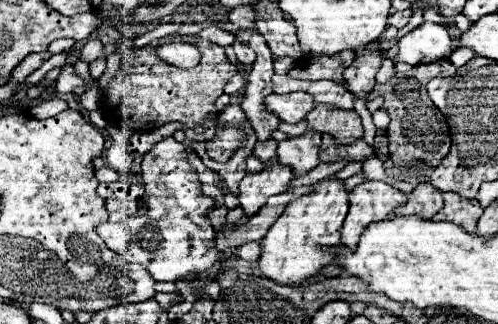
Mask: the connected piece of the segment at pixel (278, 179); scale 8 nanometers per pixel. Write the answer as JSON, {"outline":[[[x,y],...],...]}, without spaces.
{"outline":[[[273,162],[263,166],[259,172],[247,172],[239,184],[239,202],[247,216],[253,216],[269,196],[281,194],[287,190],[289,180],[293,178],[293,170],[289,166],[281,166],[281,162]]]}

